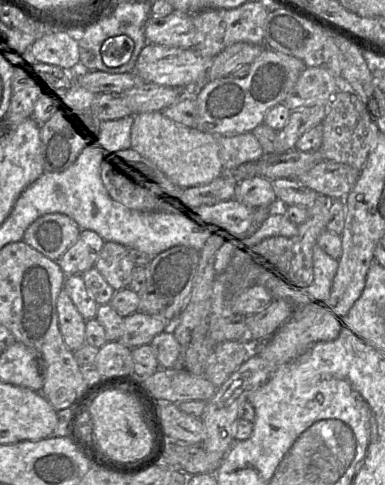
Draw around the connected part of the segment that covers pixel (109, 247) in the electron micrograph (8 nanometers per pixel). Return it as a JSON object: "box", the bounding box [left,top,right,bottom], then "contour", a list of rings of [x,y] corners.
{"box":[94,242,135,292],"contour":[[[105,242],[95,263],[94,268],[115,292],[126,288],[135,268],[129,259],[129,250],[118,243]]]}

